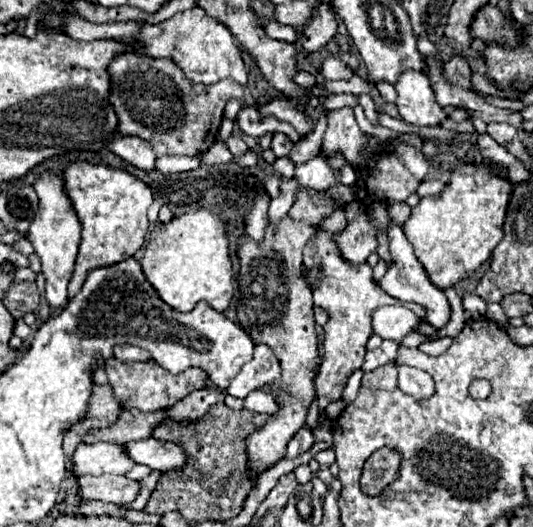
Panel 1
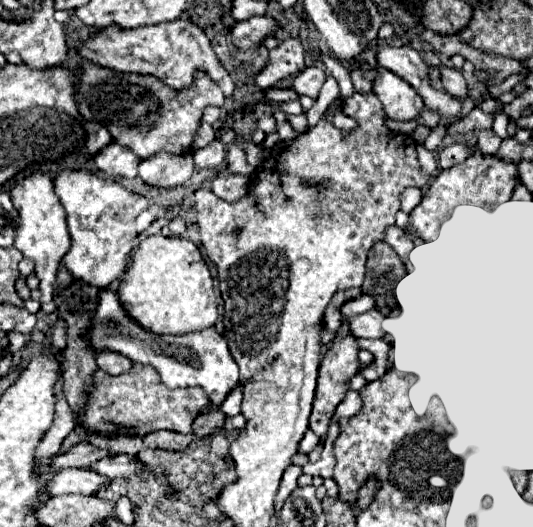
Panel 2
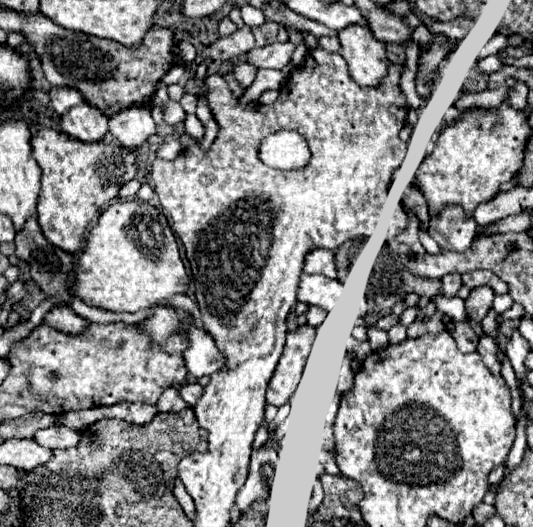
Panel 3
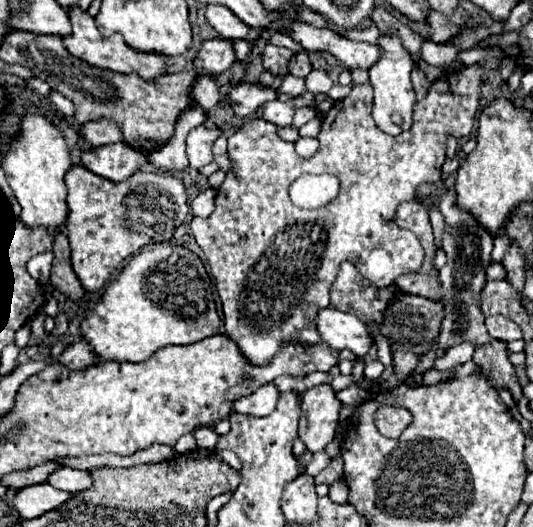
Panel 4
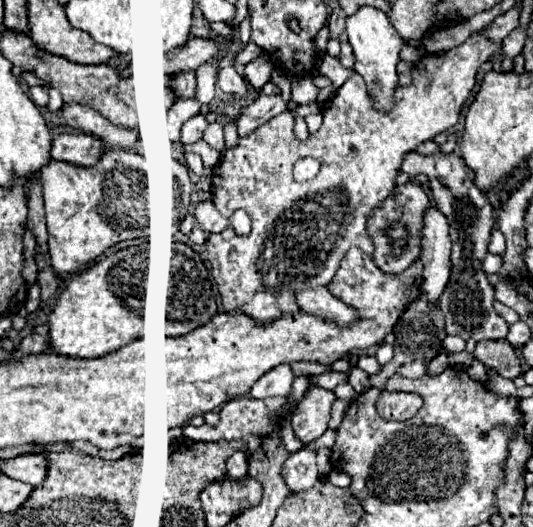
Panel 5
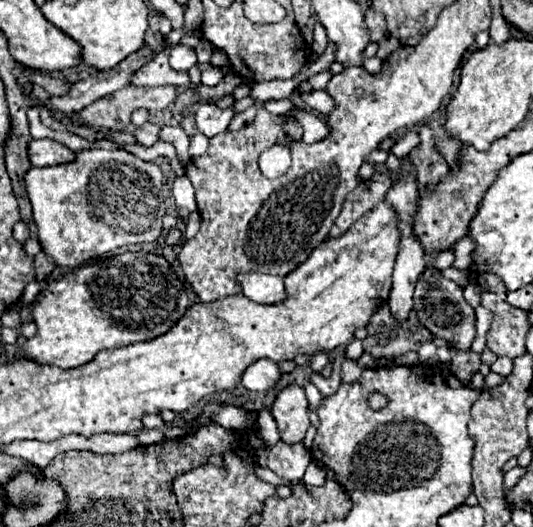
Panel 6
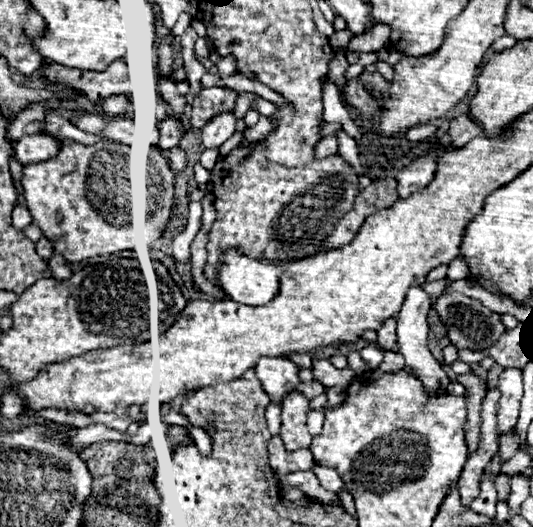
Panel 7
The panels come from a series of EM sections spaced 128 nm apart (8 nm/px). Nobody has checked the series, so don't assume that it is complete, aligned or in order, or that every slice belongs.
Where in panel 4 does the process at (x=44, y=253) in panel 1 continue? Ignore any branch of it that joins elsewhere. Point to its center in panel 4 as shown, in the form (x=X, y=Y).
(x=35, y=165)

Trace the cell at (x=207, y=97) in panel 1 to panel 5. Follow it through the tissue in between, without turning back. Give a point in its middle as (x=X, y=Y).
(x=101, y=87)

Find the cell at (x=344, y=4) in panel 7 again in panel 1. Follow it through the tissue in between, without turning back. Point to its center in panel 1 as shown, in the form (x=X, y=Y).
(x=416, y=104)

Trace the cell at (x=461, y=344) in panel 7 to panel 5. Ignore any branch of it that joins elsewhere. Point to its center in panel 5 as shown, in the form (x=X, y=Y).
(x=468, y=303)

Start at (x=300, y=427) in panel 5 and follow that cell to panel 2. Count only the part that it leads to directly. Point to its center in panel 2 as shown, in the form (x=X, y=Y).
(x=341, y=364)

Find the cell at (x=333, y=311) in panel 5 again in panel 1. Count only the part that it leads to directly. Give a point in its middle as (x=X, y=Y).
(x=393, y=323)

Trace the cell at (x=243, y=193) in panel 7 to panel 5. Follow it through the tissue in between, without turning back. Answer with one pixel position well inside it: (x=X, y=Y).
(x=299, y=231)

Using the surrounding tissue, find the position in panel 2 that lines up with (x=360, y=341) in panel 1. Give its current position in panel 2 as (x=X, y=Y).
(x=353, y=350)

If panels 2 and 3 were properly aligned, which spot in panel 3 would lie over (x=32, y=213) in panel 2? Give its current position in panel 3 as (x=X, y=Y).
(x=7, y=180)

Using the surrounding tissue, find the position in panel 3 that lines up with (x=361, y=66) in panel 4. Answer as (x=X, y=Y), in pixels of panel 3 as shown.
(x=323, y=23)

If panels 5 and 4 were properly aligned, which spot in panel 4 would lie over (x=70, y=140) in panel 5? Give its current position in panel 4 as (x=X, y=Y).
(x=88, y=149)

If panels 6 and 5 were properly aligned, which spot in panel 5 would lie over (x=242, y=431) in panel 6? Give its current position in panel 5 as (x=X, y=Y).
(x=258, y=434)

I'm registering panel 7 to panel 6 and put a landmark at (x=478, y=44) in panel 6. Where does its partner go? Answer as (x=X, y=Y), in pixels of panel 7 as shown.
(x=493, y=49)

